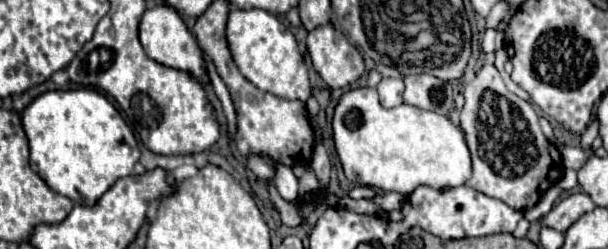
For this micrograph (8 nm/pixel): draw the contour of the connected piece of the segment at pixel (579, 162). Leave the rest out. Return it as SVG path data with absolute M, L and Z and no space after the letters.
M562 145L560 147L560 153L562 153L562 163L564 163L564 167L566 169L574 169L574 171L578 171L584 163L586 163L586 159L592 155L592 149L588 149L588 151L582 151L580 147L568 147L568 145Z

